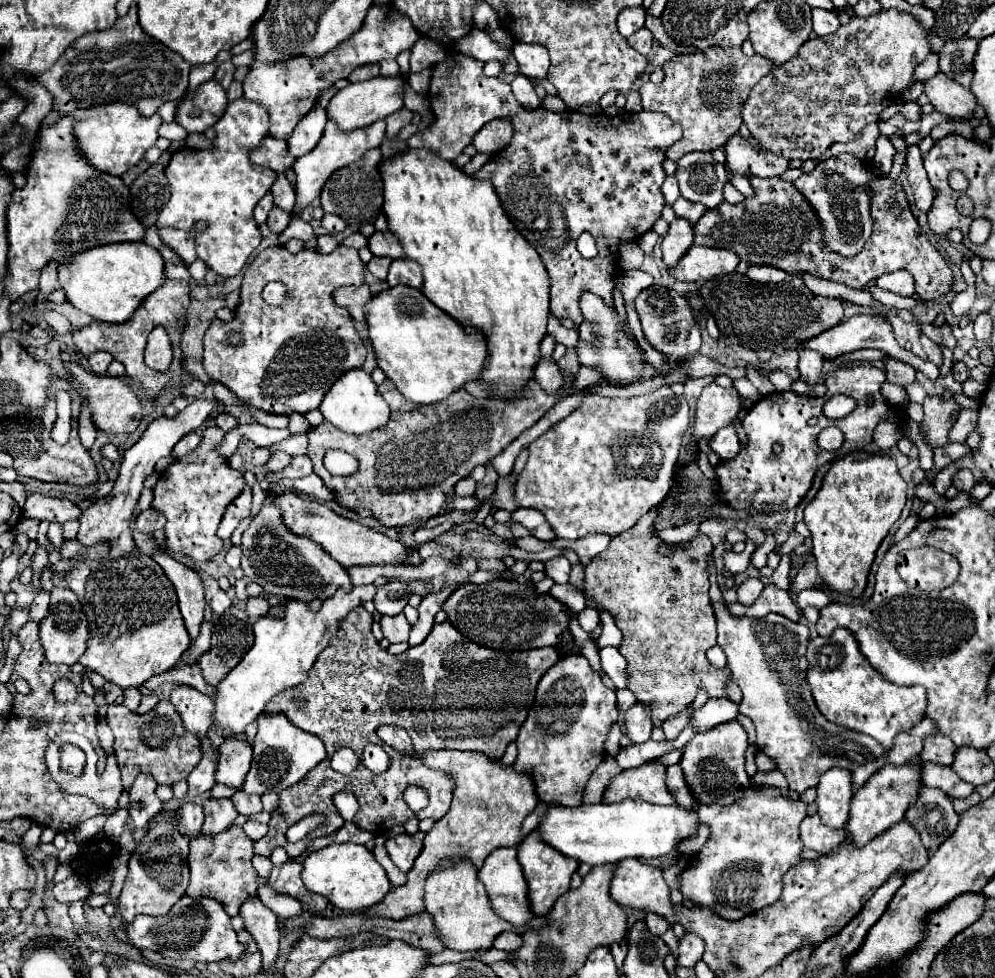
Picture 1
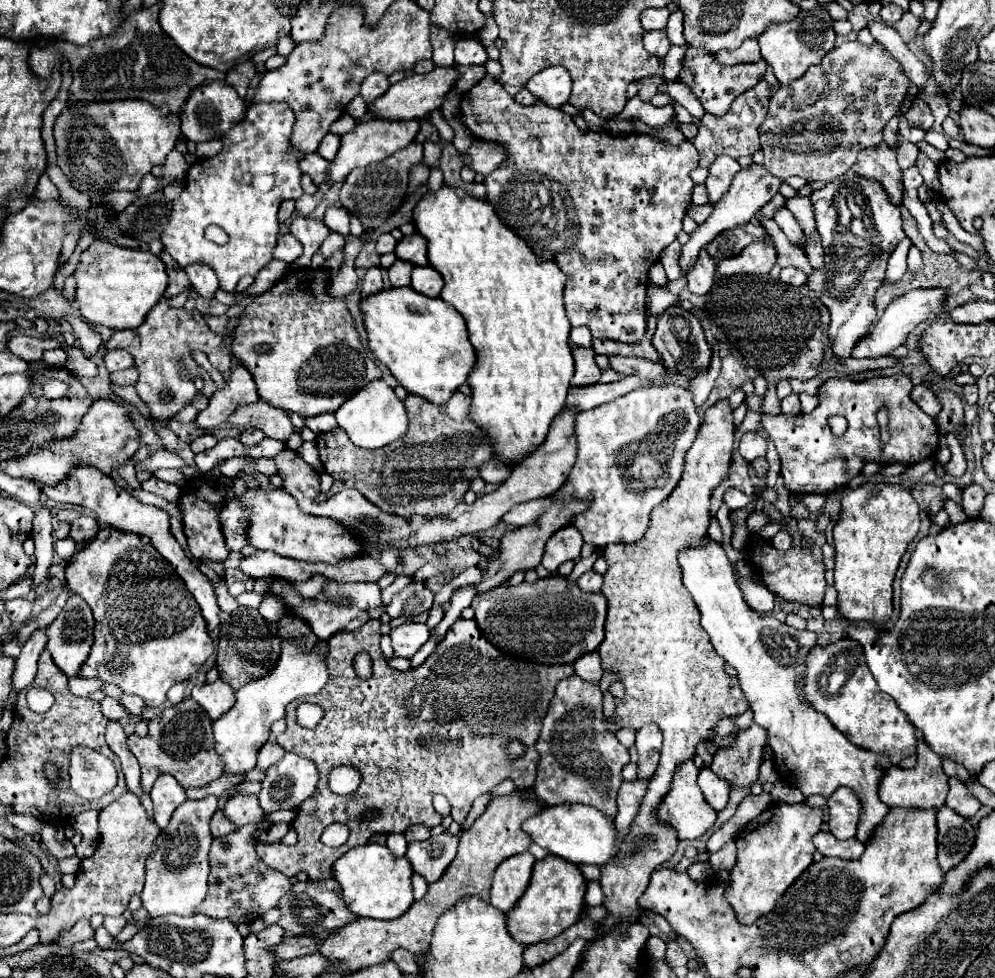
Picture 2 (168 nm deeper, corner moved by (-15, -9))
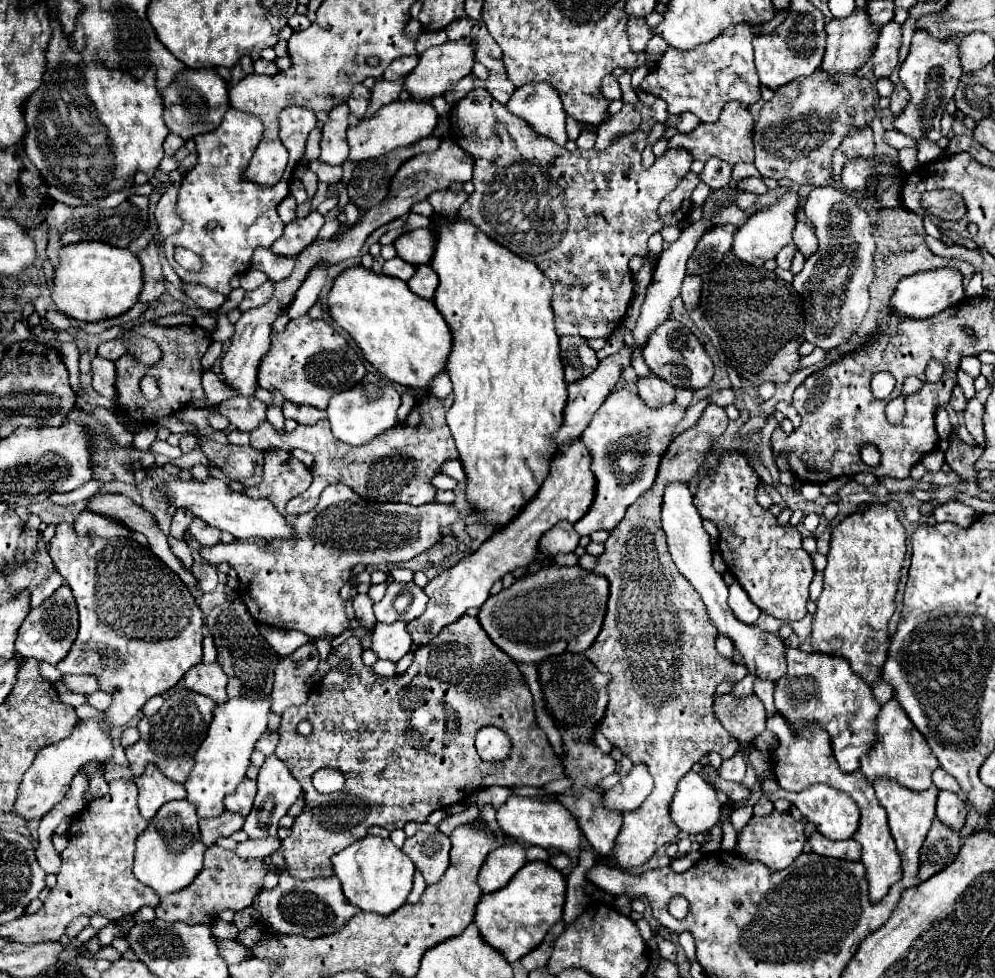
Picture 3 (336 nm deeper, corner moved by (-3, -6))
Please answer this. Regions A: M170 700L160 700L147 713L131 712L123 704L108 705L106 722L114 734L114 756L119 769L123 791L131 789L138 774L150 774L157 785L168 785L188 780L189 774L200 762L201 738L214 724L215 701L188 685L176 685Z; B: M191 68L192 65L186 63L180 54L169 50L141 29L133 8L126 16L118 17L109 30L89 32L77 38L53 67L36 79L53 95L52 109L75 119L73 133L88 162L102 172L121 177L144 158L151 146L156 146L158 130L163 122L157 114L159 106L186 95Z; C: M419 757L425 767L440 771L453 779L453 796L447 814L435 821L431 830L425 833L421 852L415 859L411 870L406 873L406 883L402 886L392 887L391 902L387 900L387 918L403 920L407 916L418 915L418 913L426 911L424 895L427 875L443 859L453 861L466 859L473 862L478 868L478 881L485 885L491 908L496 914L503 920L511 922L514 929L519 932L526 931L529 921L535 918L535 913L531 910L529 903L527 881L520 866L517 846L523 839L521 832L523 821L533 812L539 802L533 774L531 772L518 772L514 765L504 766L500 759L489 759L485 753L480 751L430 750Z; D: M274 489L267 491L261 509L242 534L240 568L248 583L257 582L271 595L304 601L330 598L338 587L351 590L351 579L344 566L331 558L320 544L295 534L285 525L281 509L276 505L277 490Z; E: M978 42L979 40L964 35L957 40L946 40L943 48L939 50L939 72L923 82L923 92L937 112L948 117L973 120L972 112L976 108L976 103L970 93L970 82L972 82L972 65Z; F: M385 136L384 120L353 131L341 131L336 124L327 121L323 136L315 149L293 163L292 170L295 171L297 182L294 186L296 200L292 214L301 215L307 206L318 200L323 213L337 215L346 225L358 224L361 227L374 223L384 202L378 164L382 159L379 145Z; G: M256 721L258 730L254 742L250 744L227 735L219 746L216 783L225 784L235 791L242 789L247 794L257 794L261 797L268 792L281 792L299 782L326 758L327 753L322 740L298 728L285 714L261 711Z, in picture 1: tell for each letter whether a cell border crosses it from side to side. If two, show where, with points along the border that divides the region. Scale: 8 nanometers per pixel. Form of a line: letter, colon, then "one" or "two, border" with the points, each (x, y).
A: two, border (170, 700), (181, 720), (182, 727), (187, 732), (193, 732), (200, 738)
B: two, border (66, 113), (73, 109), (76, 110), (113, 102), (131, 104), (143, 115), (156, 113)
C: two, border (516, 847), (501, 846), (493, 849), (483, 860), (479, 869)
D: one
E: two, border (939, 71), (942, 71), (969, 89)
F: two, border (378, 147), (371, 147), (360, 158), (339, 167), (322, 185), (318, 200)
G: two, border (251, 744), (251, 760), (241, 785), (242, 788)

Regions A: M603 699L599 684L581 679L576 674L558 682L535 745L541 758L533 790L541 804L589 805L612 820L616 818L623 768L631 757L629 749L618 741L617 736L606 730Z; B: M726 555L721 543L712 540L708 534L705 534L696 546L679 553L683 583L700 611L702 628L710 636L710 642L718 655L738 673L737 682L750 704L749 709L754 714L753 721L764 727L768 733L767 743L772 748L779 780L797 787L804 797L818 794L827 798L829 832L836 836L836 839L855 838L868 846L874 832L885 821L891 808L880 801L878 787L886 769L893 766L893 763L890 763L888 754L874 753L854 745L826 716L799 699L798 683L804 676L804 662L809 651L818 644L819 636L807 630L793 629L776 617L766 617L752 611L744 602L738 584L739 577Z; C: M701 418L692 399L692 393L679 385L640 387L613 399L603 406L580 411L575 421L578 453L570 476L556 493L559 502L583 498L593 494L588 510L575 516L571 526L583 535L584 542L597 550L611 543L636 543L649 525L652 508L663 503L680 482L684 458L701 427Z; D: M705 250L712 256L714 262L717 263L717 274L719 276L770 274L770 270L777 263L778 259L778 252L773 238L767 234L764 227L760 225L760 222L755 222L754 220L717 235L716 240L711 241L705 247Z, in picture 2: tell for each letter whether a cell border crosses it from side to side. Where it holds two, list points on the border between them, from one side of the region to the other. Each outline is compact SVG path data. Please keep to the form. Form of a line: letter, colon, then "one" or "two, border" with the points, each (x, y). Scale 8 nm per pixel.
A: one
B: two, border (826, 797), (840, 786), (847, 786), (855, 795), (860, 805), (855, 837)
C: one
D: two, border (768, 235), (763, 239), (750, 242), (734, 256), (723, 258), (717, 264)

